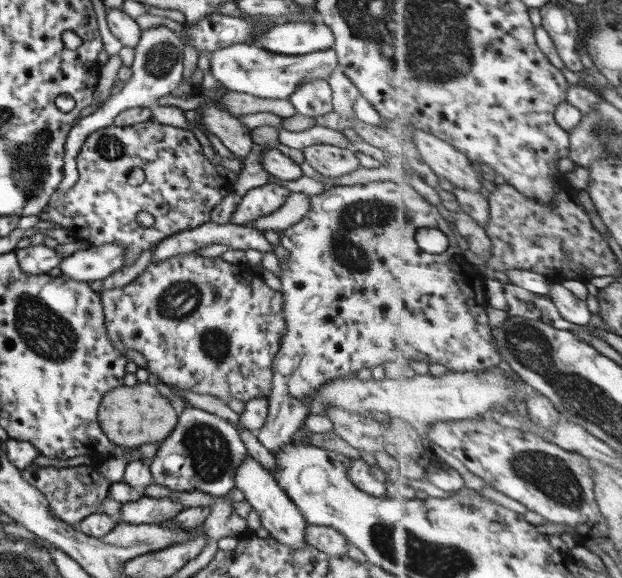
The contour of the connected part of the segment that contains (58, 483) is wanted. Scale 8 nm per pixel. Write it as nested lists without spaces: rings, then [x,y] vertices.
[[[34,464],[22,471],[22,478],[45,495],[50,509],[57,518],[72,526],[77,526],[86,516],[100,512],[99,506],[109,496],[109,487],[112,483],[95,472],[93,467],[83,465],[73,468],[41,468]]]

